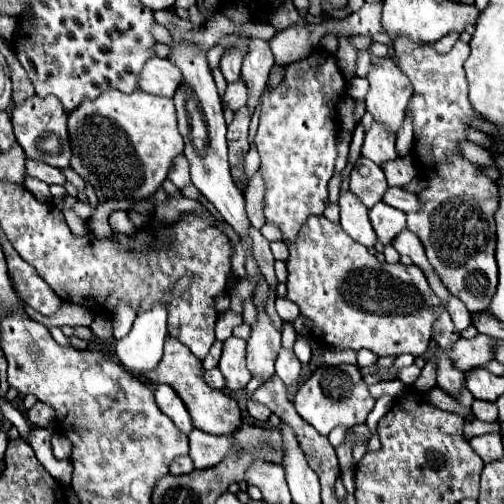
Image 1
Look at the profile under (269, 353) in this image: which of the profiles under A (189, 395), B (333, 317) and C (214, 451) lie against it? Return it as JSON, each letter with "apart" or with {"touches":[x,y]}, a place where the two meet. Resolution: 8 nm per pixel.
{"A":"apart","B":"apart","C":"apart"}

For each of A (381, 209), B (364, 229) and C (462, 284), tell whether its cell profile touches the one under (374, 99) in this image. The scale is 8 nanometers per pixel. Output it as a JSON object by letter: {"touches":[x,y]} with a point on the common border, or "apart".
{"A":"apart","B":"apart","C":{"touches":[411,86]}}

